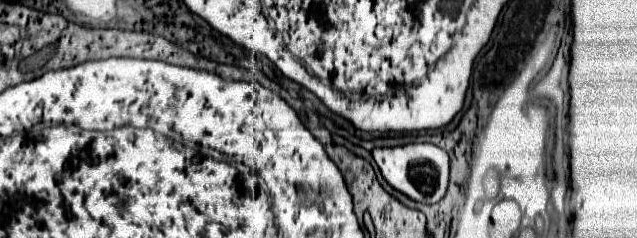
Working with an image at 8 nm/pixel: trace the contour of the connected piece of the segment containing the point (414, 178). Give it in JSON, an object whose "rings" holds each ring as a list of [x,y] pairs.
{"rings":[[[407,144],[397,148],[375,148],[373,160],[377,162],[389,186],[399,190],[421,204],[439,202],[449,186],[449,154],[435,144]]]}

